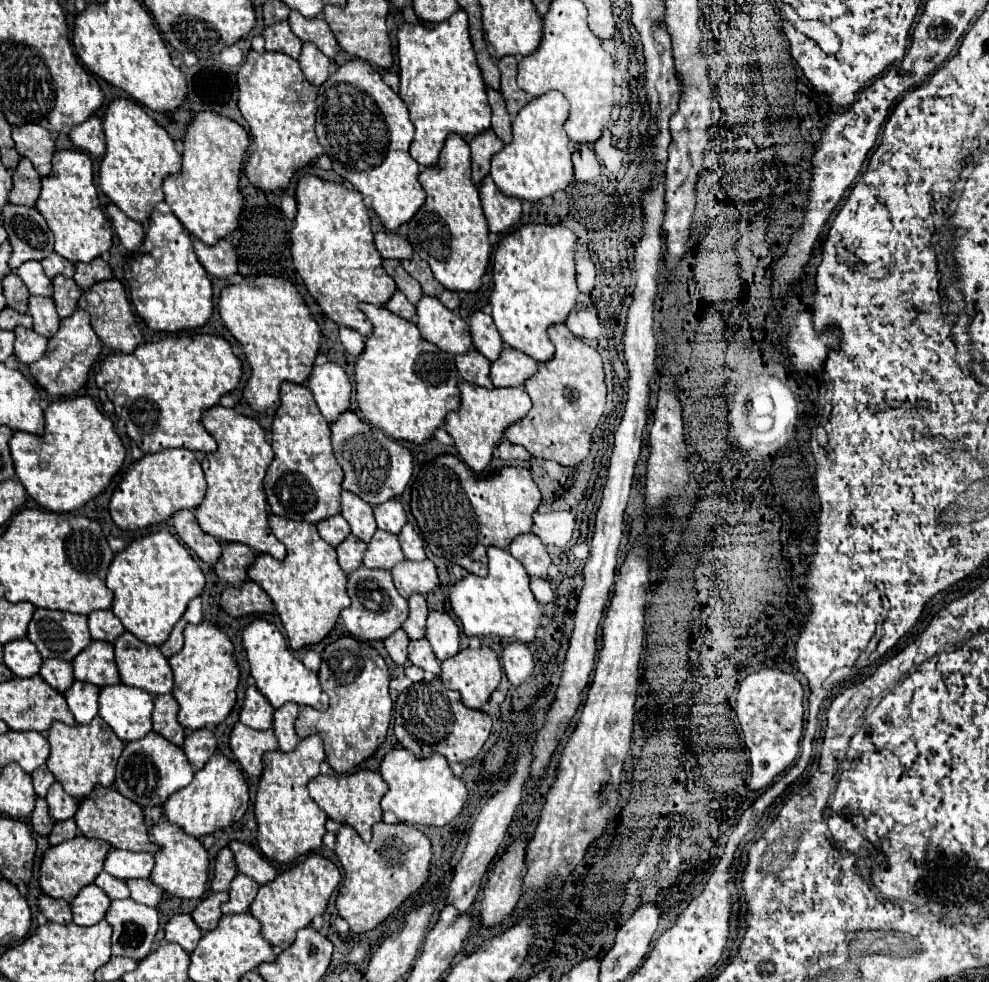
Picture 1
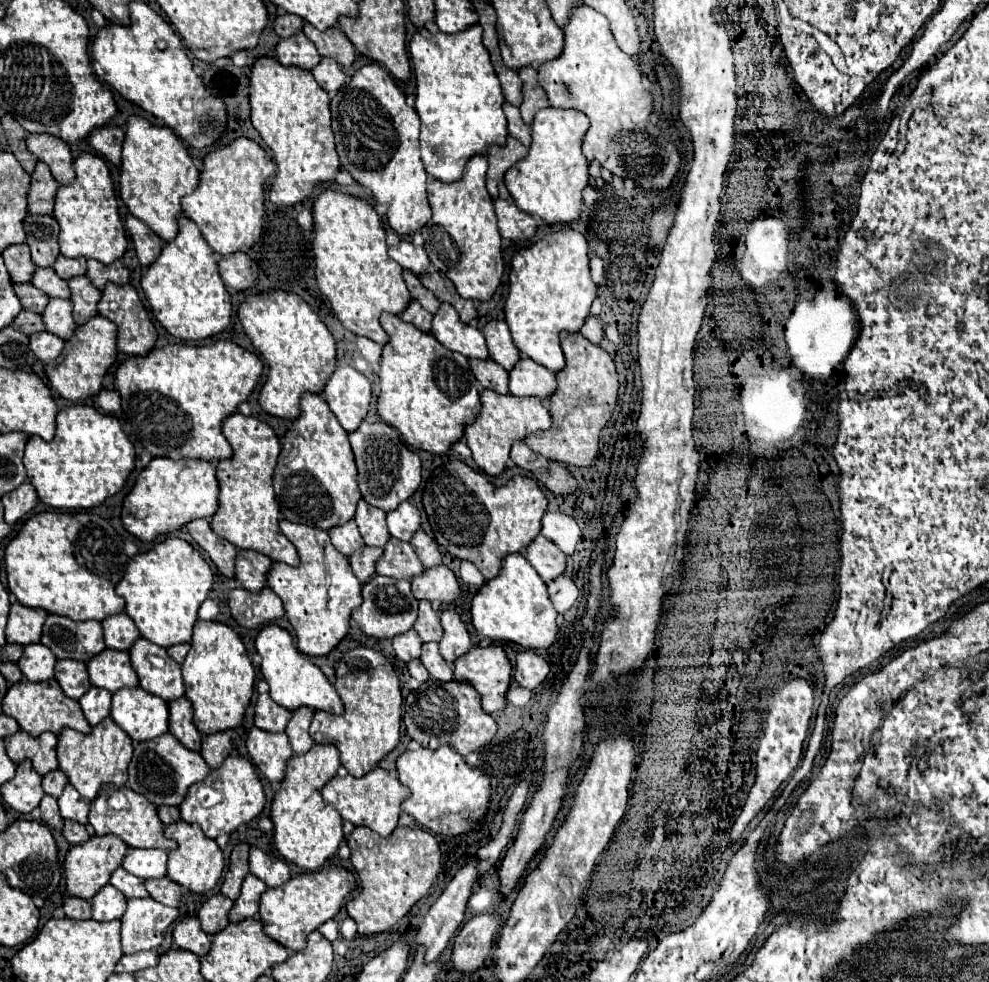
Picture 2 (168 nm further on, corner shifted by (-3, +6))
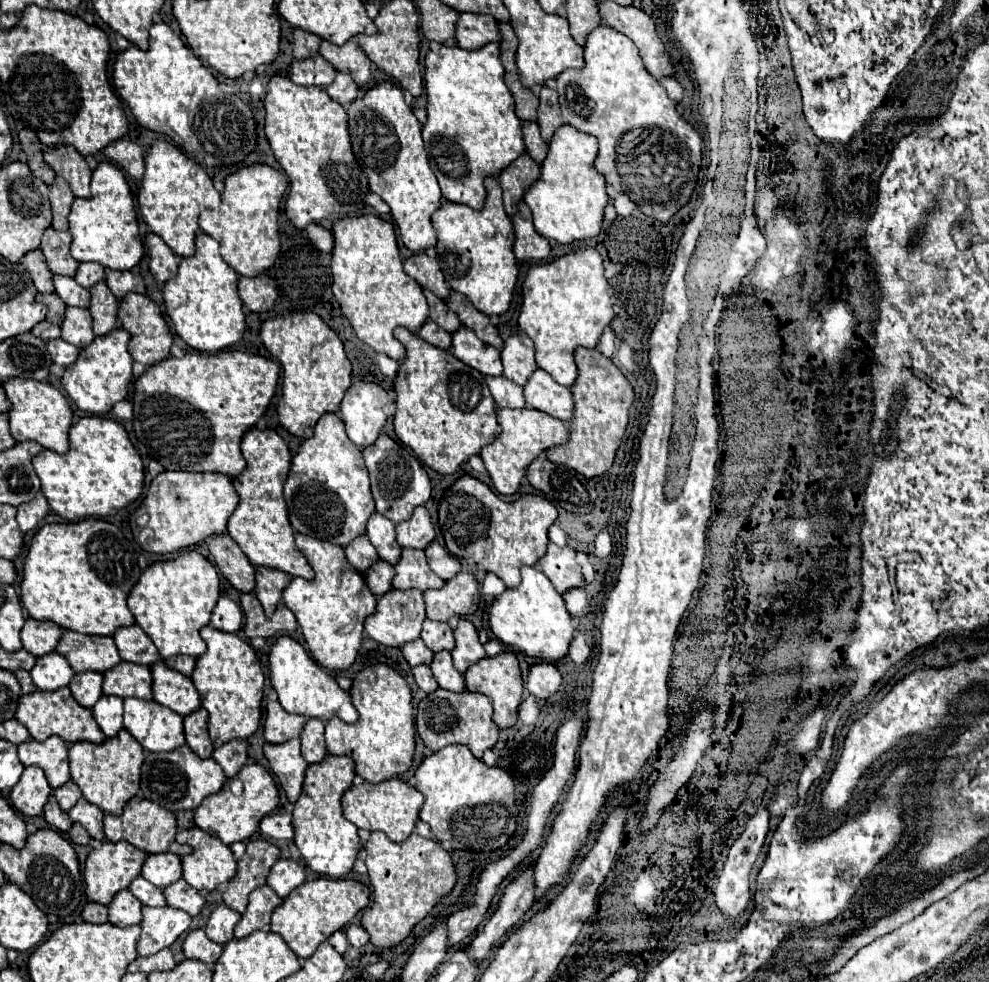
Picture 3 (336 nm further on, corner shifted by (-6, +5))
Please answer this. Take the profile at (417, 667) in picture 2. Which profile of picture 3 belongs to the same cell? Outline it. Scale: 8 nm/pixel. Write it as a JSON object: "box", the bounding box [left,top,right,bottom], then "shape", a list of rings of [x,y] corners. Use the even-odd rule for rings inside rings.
{"box":[412,666,438,694],"shape":[[[418,666],[418,668],[412,668],[414,672],[414,678],[416,678],[416,684],[420,690],[424,690],[426,694],[438,690],[438,682],[430,670],[430,666]]]}

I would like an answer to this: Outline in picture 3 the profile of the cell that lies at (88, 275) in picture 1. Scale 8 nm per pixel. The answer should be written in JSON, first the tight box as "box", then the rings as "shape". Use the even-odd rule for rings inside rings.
{"box":[106,268,146,300],"shape":[[[106,268],[106,284],[118,300],[122,300],[128,292],[140,292],[142,294],[146,290],[142,276],[136,272],[130,272],[130,270],[118,272],[118,270]]]}

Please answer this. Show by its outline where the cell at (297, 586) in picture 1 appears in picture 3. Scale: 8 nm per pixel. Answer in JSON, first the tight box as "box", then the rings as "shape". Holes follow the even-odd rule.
{"box":[282,534,378,670],"shape":[[[304,534],[296,536],[296,546],[308,558],[316,578],[312,582],[306,582],[304,578],[292,578],[290,586],[282,594],[284,604],[294,612],[312,658],[326,670],[348,670],[362,646],[364,620],[376,612],[378,600],[374,594],[370,594],[364,576],[348,564],[340,546]]]}

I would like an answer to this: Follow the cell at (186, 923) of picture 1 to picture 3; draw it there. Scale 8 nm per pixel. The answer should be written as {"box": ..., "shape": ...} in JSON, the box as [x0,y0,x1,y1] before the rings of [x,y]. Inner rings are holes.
{"box":[184,930,224,964],"shape":[[[192,930],[184,940],[184,956],[194,958],[194,960],[202,960],[206,964],[218,962],[222,950],[224,950],[224,946],[212,942],[204,934],[204,930]]]}

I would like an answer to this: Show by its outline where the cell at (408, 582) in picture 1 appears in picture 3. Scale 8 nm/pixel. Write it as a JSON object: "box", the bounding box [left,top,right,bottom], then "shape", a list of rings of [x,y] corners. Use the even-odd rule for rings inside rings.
{"box":[424,572,480,622],"shape":[[[460,572],[454,580],[448,580],[442,590],[428,590],[424,600],[428,618],[436,622],[450,622],[454,616],[474,614],[480,602],[476,576]]]}

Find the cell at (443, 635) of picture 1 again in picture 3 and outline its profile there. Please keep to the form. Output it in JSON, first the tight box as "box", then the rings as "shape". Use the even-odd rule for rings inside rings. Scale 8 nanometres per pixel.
{"box":[452,620,486,674],"shape":[[[460,620],[456,630],[454,630],[454,638],[456,638],[456,648],[452,650],[452,658],[454,658],[454,666],[462,674],[472,664],[476,664],[478,660],[486,658],[486,650],[484,650],[484,646],[478,640],[478,632],[476,632],[472,622]]]}

